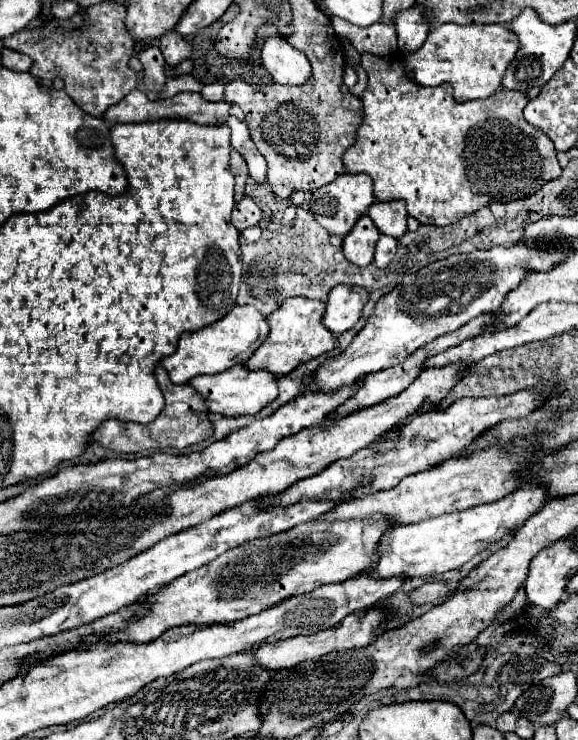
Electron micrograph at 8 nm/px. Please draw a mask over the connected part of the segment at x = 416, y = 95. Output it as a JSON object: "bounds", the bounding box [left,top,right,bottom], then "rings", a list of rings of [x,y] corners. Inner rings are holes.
{"bounds":[343,53,561,225],"rings":[[[363,53],[361,55],[361,65],[365,67],[367,71],[367,89],[361,93],[361,101],[363,101],[363,121],[361,125],[357,127],[357,137],[355,137],[355,143],[345,151],[343,155],[343,167],[347,173],[367,173],[371,179],[373,179],[373,189],[375,189],[375,197],[377,201],[393,201],[393,199],[403,199],[407,203],[407,213],[411,217],[415,217],[417,221],[421,223],[429,223],[429,225],[451,225],[455,221],[459,221],[461,217],[493,203],[493,201],[499,201],[499,203],[507,203],[507,201],[513,201],[513,199],[521,199],[521,197],[527,197],[531,193],[535,193],[543,183],[555,179],[561,175],[561,165],[557,163],[557,157],[555,157],[555,147],[553,147],[553,141],[541,133],[541,129],[535,129],[531,127],[525,117],[523,117],[523,109],[525,105],[529,103],[529,97],[521,91],[509,91],[509,89],[499,89],[497,93],[493,93],[491,97],[487,99],[477,99],[477,101],[465,101],[465,103],[459,103],[455,101],[453,97],[453,87],[449,85],[439,85],[439,87],[423,87],[423,85],[417,85],[409,75],[407,75],[407,69],[405,69],[405,61],[401,55],[393,55],[393,57],[379,57],[379,55],[371,55],[371,53]]]}

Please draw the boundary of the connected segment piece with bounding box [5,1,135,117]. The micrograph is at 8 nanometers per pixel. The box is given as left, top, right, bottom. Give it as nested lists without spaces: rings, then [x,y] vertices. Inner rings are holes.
[[[115,1],[93,5],[93,7],[83,7],[81,13],[71,17],[69,21],[53,21],[55,29],[28,29],[25,28],[19,33],[5,38],[5,47],[13,51],[21,51],[33,59],[31,65],[31,75],[37,79],[55,79],[61,77],[65,81],[65,91],[67,95],[89,115],[93,117],[103,117],[103,113],[119,103],[131,89],[135,89],[135,73],[129,69],[129,57],[133,55],[133,45],[135,39],[131,37],[129,29],[125,27],[125,15],[127,7]]]

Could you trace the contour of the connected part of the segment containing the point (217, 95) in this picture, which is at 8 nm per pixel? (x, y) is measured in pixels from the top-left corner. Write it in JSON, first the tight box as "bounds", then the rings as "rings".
{"bounds":[201,83,225,101],"rings":[[[211,83],[211,85],[205,85],[201,95],[205,99],[211,99],[211,101],[223,101],[225,99],[225,83]]]}

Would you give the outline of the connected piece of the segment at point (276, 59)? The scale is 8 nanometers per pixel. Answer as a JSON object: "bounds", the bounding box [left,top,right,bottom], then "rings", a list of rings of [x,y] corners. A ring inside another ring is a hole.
{"bounds":[261,37,311,85],"rings":[[[273,37],[263,43],[261,61],[267,73],[283,85],[301,85],[311,75],[307,57],[289,45],[283,37]]]}

